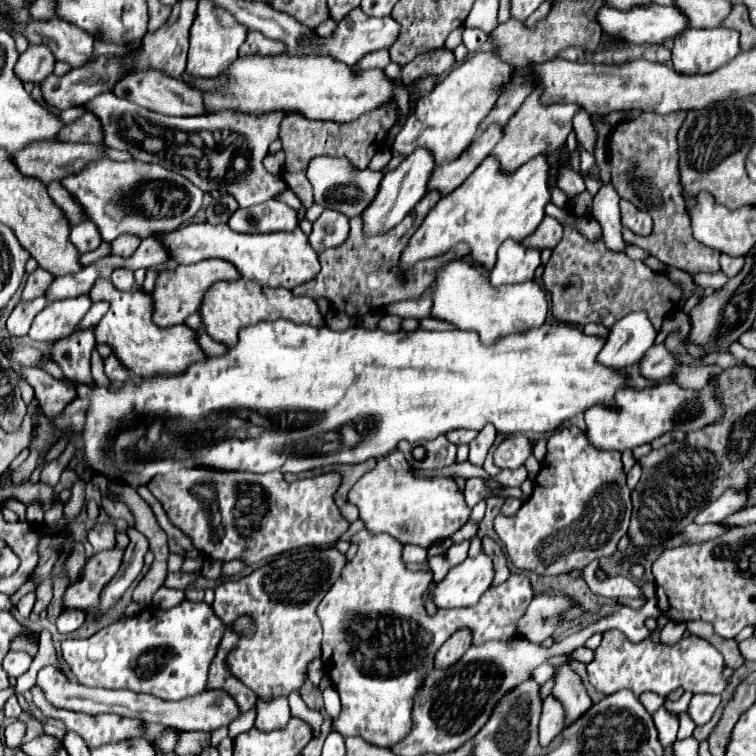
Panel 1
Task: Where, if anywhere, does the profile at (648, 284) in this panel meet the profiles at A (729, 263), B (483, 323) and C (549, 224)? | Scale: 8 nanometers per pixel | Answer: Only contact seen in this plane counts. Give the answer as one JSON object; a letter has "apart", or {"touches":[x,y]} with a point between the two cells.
{"A":"apart","B":{"touches":[545,290]},"C":{"touches":[561,238]}}

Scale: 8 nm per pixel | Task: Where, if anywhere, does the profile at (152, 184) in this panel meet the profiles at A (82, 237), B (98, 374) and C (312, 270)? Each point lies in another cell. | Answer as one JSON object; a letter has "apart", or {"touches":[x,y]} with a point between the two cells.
{"A":{"touches":[97,229]},"B":"apart","C":{"touches":[167,230]}}

